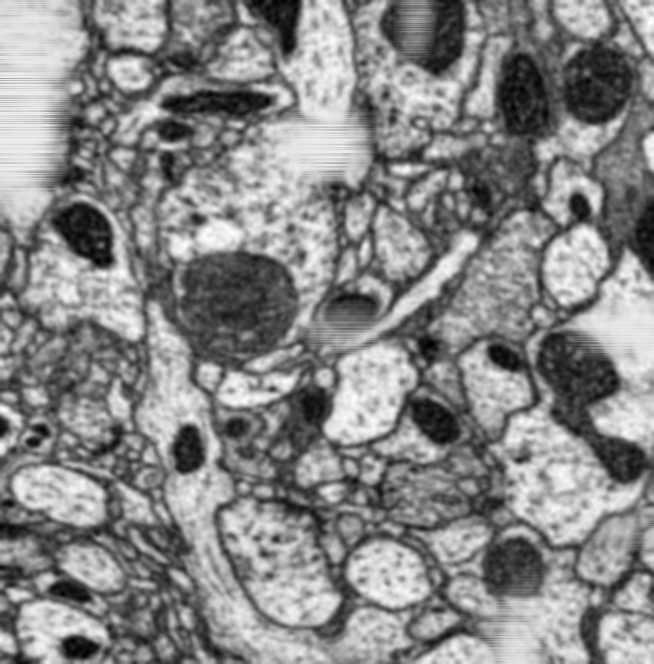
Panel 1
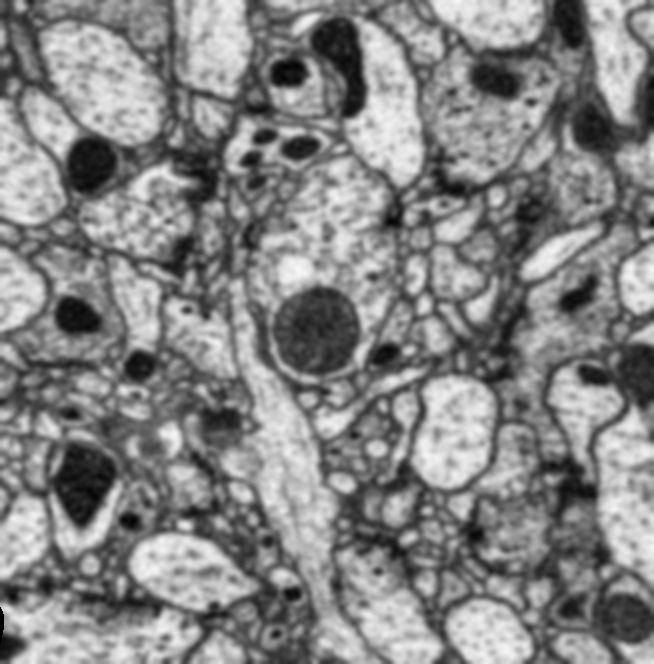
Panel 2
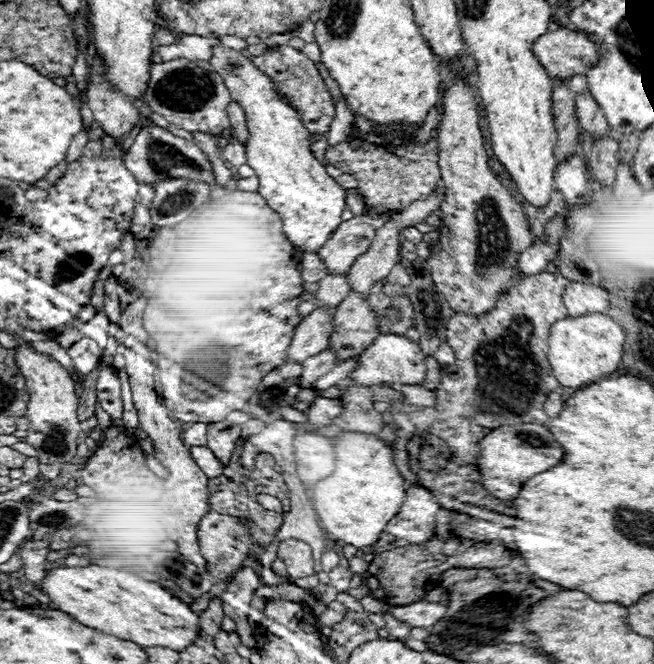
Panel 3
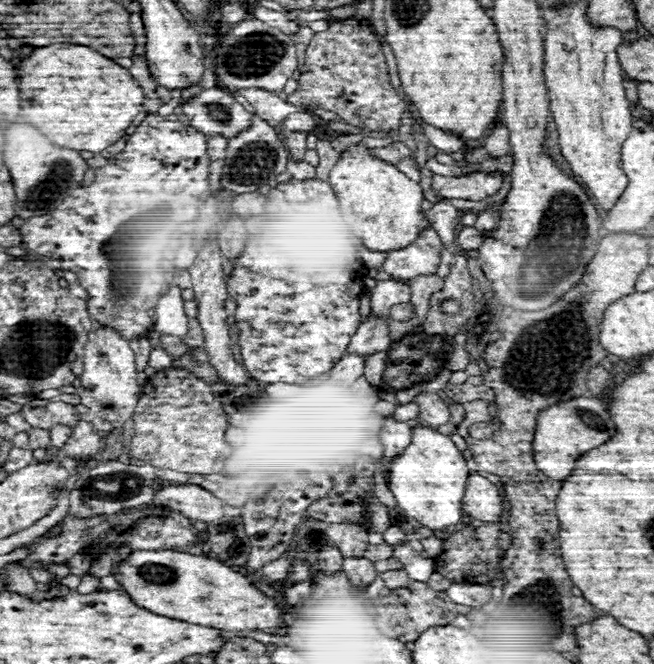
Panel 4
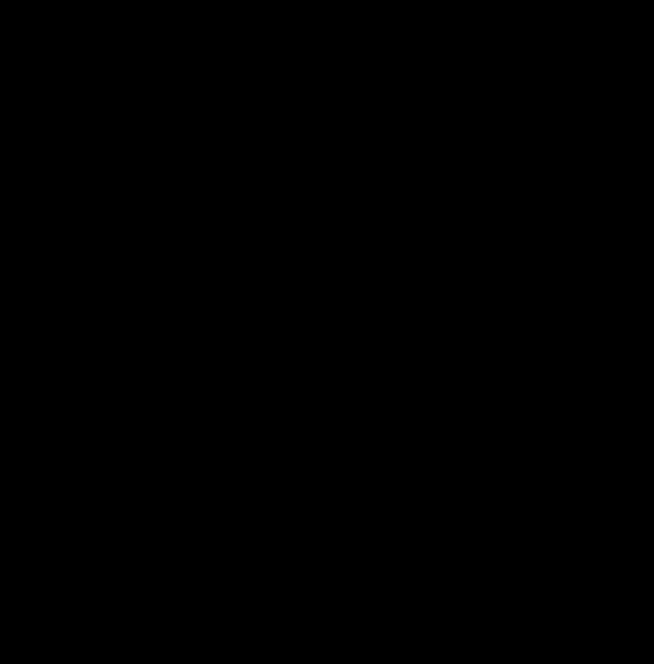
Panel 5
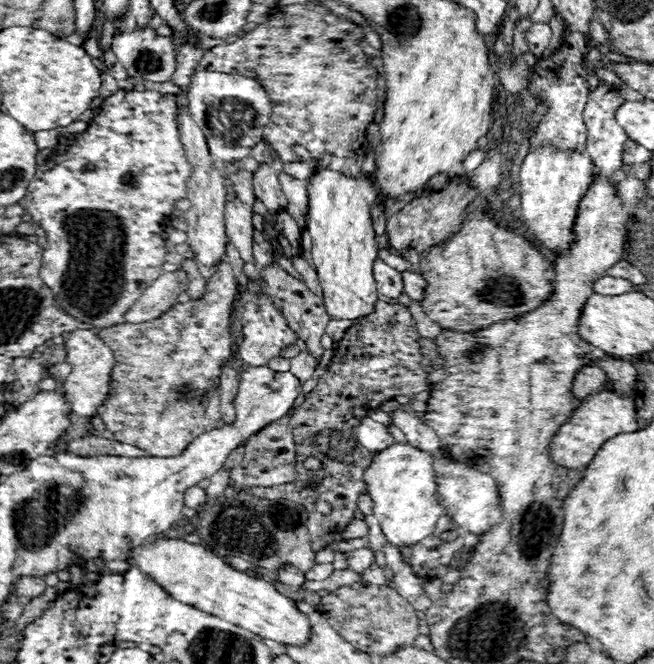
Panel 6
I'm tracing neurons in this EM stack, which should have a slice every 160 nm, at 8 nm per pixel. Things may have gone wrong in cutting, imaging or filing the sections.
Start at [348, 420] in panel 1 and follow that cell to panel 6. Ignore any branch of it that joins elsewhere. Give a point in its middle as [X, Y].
[399, 479]

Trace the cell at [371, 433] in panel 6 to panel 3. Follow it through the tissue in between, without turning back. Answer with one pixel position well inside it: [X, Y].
[315, 452]

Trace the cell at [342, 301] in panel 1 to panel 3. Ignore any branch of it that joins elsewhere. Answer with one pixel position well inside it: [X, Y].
[359, 418]

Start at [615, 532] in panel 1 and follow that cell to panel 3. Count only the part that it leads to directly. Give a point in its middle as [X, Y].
[653, 616]

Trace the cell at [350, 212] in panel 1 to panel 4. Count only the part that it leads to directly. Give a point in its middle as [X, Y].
[373, 336]

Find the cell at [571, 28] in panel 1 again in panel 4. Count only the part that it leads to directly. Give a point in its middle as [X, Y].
[644, 60]

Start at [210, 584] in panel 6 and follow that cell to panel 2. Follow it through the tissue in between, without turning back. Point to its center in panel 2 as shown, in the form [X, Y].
[197, 574]

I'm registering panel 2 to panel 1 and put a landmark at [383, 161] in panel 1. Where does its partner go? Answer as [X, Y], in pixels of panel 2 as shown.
[449, 196]

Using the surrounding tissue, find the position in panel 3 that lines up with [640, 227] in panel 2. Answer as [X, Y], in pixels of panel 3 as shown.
[557, 278]

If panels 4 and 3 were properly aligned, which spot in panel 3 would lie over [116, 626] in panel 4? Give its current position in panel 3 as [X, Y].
[66, 646]

